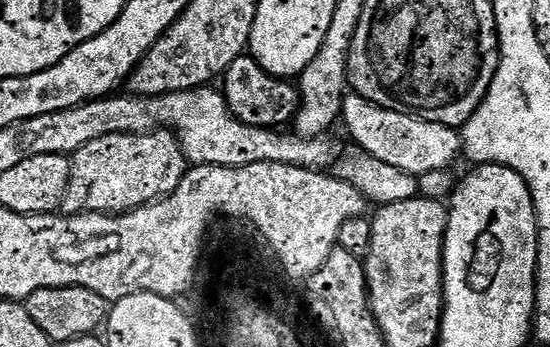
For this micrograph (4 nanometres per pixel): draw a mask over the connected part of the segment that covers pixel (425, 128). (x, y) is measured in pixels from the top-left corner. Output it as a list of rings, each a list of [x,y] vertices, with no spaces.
[[[358,95],[343,99],[342,124],[347,124],[351,137],[358,148],[364,149],[373,159],[382,159],[392,167],[401,167],[416,175],[435,173],[447,169],[455,160],[460,160],[463,138],[458,128],[432,121],[422,121],[410,113],[398,113],[381,107]]]

